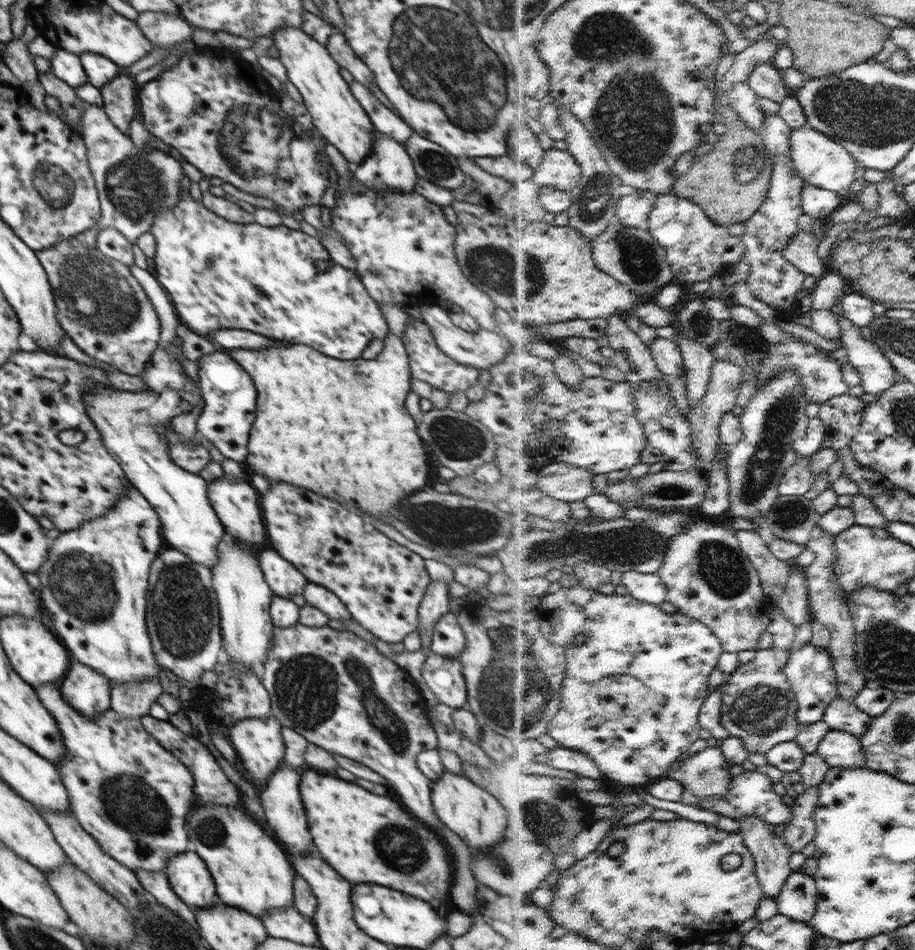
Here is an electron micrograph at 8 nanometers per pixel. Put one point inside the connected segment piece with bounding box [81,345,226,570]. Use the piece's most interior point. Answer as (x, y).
(132, 425)

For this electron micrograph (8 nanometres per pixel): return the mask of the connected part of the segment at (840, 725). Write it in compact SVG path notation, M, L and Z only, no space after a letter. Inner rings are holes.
M840 696L826 711L825 719L833 729L845 730L862 737L869 732L875 717L864 712L857 705L856 699L846 700Z

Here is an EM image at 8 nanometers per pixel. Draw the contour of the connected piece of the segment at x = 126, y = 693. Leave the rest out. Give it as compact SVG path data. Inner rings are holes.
M159 678L116 683L111 688L111 708L129 719L148 715L152 702L162 694Z

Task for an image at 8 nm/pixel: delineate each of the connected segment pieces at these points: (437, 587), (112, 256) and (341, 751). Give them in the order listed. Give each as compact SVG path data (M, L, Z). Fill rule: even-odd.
M431 581L419 609L418 622L420 630L433 632L440 617L450 612L448 593L448 582Z
M114 227L99 230L92 243L110 262L120 262L127 267L134 264L133 243Z
M299 622L286 628L275 627L272 636L267 659L259 672L262 684L271 696L272 715L282 726L293 728L309 743L329 753L362 762L384 776L390 786L396 786L394 792L404 802L404 808L440 834L431 801L433 782L417 767L420 752L438 748L438 741L426 700L418 693L416 682L401 666L380 653L374 644L351 631L332 629L327 624L309 627Z

